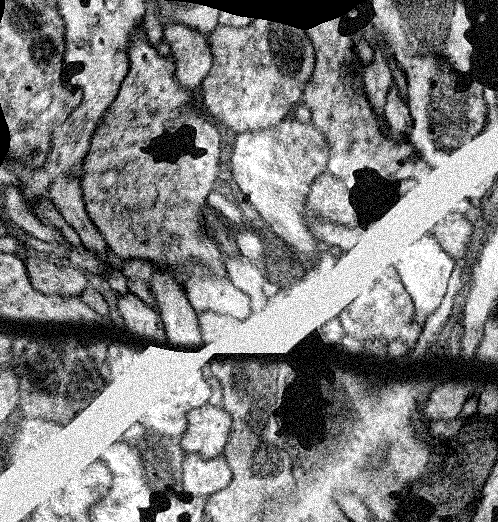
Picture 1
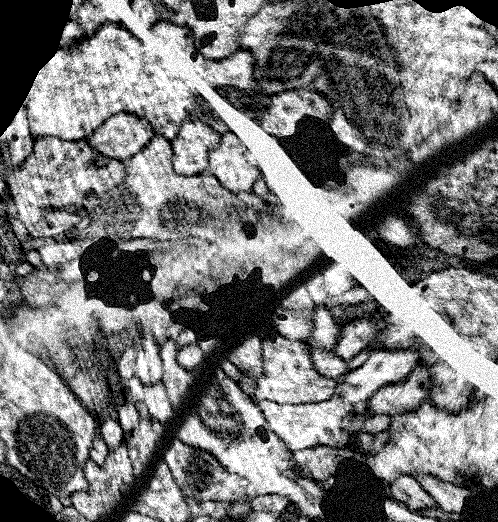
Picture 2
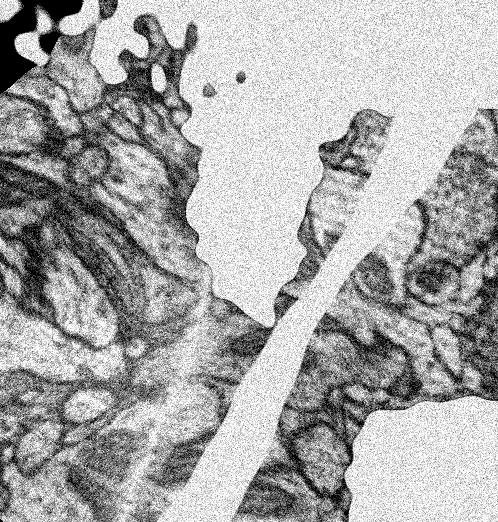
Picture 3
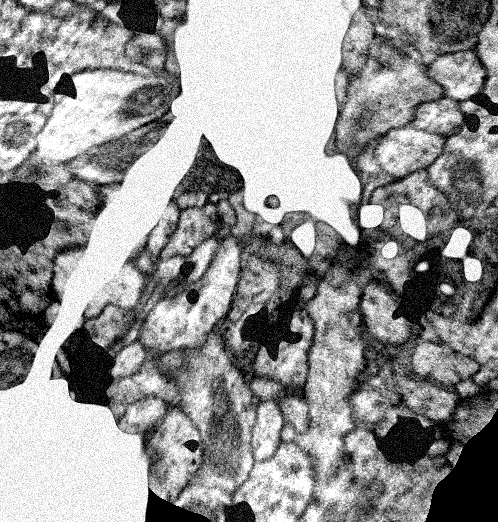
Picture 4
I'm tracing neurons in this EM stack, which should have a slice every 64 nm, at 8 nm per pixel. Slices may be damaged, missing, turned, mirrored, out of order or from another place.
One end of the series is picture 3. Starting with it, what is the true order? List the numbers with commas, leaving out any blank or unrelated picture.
3, 4, 2, 1

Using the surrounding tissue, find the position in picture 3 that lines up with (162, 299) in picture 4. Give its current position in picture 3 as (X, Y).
(174, 186)

